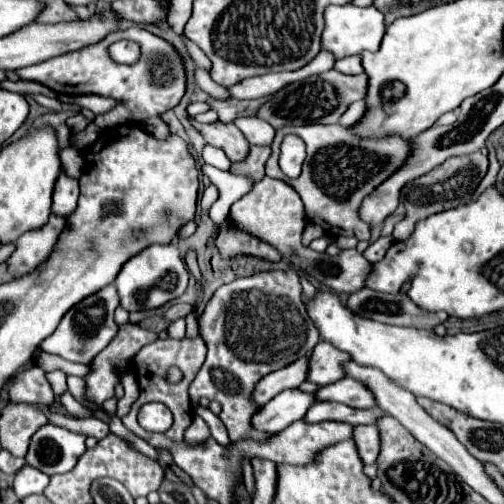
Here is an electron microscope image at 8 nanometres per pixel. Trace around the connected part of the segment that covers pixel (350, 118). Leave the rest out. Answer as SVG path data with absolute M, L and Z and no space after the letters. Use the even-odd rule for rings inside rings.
M363 101L351 103L349 109L345 111L345 115L341 115L339 123L341 123L343 127L351 127L353 123L357 123L357 121L363 117L363 113L365 113L365 103L363 103Z

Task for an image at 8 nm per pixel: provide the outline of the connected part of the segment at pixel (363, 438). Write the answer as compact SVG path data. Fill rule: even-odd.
M355 425L353 441L363 465L375 463L379 455L379 431L373 425Z

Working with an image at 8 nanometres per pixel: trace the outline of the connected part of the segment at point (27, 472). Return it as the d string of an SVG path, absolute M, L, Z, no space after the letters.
M25 465L15 475L13 491L17 493L19 499L23 499L23 497L29 497L29 495L41 495L47 485L49 485L49 475L45 475L43 471L37 471L37 469L29 467L29 465Z

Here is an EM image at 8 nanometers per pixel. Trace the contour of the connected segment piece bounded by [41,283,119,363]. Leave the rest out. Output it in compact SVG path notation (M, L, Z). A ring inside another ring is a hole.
M115 283L85 297L81 303L73 305L63 315L59 327L47 339L41 341L41 349L47 353L53 353L53 355L59 355L67 361L73 361L73 363L91 363L95 359L95 355L99 351L103 351L117 333L117 323L113 319L113 311L117 305L119 305L119 299L117 299Z

